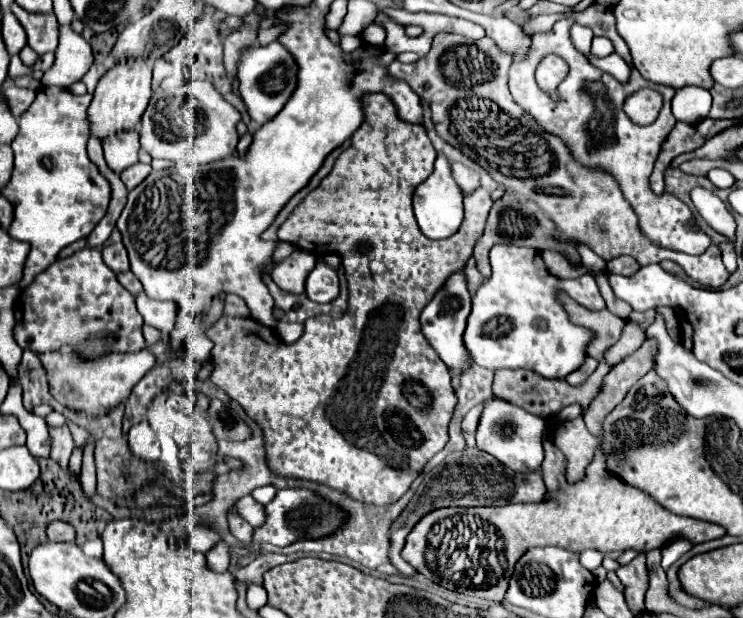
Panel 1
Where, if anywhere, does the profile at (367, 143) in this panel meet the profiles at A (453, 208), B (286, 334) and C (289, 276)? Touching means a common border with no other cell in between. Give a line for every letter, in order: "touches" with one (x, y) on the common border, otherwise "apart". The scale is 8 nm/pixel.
A: touches (415, 215)
B: touches (288, 342)
C: touches (307, 251)

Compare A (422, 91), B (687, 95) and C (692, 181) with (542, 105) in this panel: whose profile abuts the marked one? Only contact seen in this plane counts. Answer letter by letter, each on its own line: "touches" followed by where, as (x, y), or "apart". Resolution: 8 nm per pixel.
A: touches (596, 171)
B: touches (670, 107)
C: touches (677, 198)

